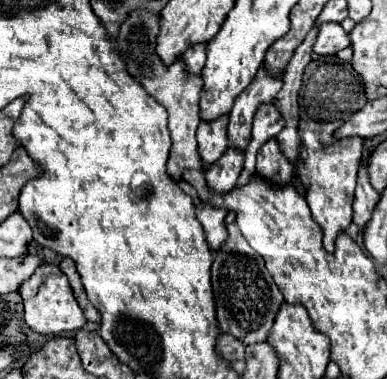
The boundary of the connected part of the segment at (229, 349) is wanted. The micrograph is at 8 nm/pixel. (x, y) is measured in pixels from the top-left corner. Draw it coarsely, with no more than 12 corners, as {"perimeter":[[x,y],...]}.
{"perimeter":[[221,334],[217,354],[227,362],[243,360],[245,346]]}

